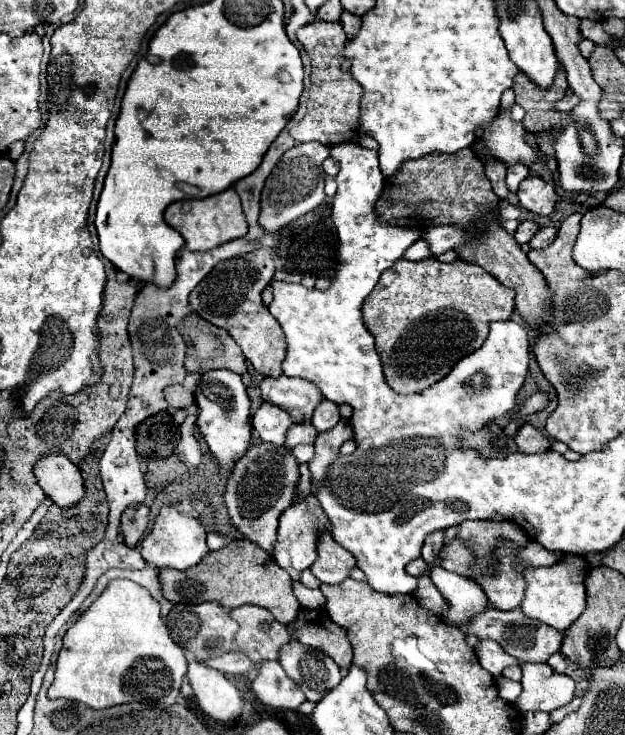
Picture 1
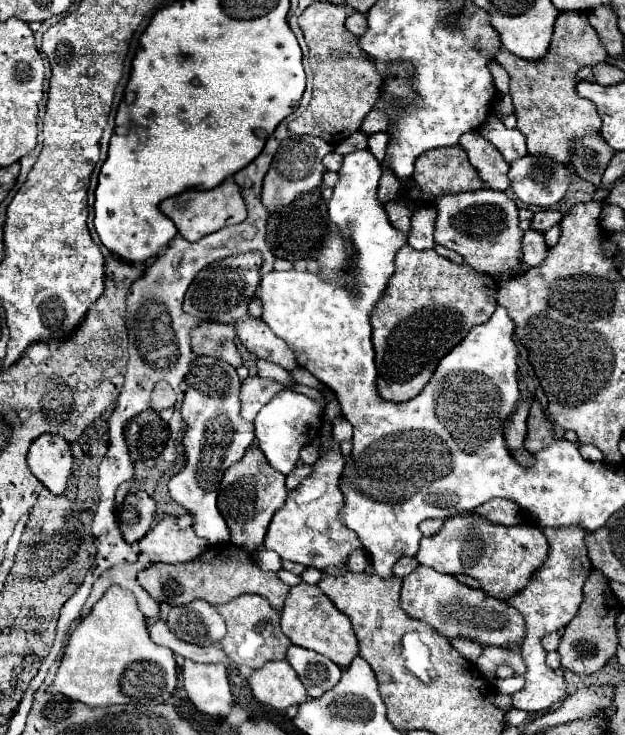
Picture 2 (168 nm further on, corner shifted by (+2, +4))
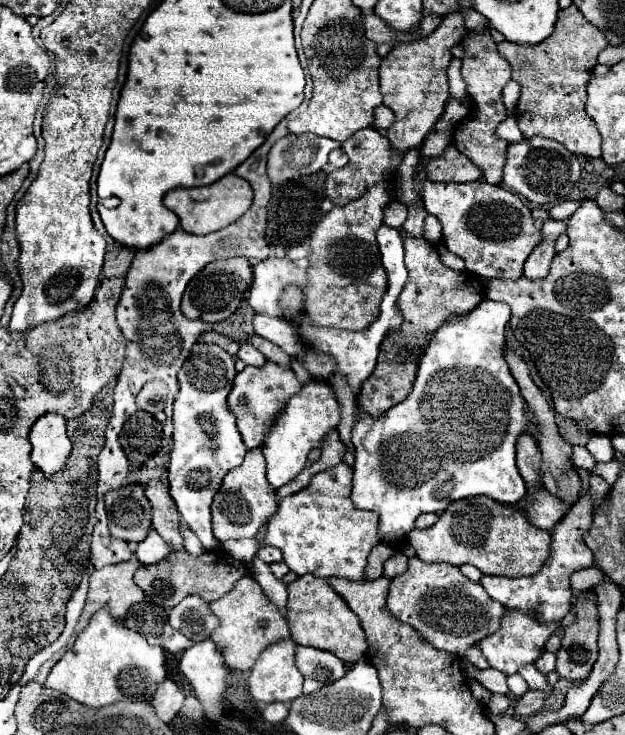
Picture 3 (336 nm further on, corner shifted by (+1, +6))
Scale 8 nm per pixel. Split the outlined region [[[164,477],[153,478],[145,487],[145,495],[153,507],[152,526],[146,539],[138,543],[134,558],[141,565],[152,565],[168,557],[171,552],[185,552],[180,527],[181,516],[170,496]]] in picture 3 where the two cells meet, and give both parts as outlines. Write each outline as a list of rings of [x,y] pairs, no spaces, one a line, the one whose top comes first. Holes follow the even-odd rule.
[[[164,477],[150,479],[145,487],[145,495],[153,507],[151,528],[155,529],[155,532],[158,532],[160,537],[162,537],[164,541],[167,541],[168,545],[171,545],[173,552],[185,552],[184,545],[182,545],[183,537],[180,533],[180,527],[183,525],[181,516],[177,507],[174,507],[175,503],[172,500],[172,496],[170,496],[169,486],[162,481],[163,478]]]
[[[150,528],[146,539],[138,543],[134,558],[138,559],[141,565],[152,565],[168,557],[171,552],[173,552],[171,545],[168,545],[155,529]]]

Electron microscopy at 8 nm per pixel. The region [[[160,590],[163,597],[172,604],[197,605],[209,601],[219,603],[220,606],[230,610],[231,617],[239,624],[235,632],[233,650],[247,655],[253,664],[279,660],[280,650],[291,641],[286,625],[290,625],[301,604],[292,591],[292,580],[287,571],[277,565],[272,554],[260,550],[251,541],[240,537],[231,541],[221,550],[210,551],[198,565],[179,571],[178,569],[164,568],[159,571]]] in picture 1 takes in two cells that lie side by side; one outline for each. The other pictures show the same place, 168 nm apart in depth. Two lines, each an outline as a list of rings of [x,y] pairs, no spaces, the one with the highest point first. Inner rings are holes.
[[[240,537],[231,541],[221,550],[210,551],[198,565],[179,571],[178,569],[164,568],[159,571],[160,590],[163,597],[172,604],[197,605],[209,601],[219,603],[228,610],[236,609],[240,605],[257,605],[267,609],[273,617],[282,625],[290,625],[297,613],[301,610],[301,604],[295,598],[292,591],[292,580],[287,571],[277,565],[272,554],[260,550],[251,541]]]
[[[240,605],[230,610],[230,615],[239,624],[233,650],[247,655],[255,665],[279,660],[280,650],[292,640],[287,626],[279,623],[267,609]]]

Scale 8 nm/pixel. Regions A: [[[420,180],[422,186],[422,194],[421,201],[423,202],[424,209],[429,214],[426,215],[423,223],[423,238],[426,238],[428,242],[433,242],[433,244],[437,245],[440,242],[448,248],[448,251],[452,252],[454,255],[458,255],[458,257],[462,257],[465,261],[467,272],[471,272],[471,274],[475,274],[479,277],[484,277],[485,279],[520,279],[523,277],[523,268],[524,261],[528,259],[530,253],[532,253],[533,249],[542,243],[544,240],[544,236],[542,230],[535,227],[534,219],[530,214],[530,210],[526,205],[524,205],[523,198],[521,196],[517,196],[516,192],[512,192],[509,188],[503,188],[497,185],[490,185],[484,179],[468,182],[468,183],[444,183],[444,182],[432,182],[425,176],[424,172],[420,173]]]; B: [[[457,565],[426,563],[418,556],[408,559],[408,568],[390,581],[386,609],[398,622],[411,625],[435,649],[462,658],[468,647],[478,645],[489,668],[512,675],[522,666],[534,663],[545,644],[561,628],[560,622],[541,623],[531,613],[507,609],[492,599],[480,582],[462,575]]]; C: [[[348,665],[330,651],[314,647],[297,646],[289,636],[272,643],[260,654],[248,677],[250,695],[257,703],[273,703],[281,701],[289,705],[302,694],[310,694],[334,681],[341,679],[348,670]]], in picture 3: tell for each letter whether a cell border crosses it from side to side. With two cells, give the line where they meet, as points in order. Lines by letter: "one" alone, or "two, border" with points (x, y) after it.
A: two, border (429, 214), (432, 214), (439, 221), (441, 241)
B: two, border (505, 608), (497, 628), (474, 643)
C: two, border (297, 646), (294, 657), (297, 669), (302, 675), (303, 693)

